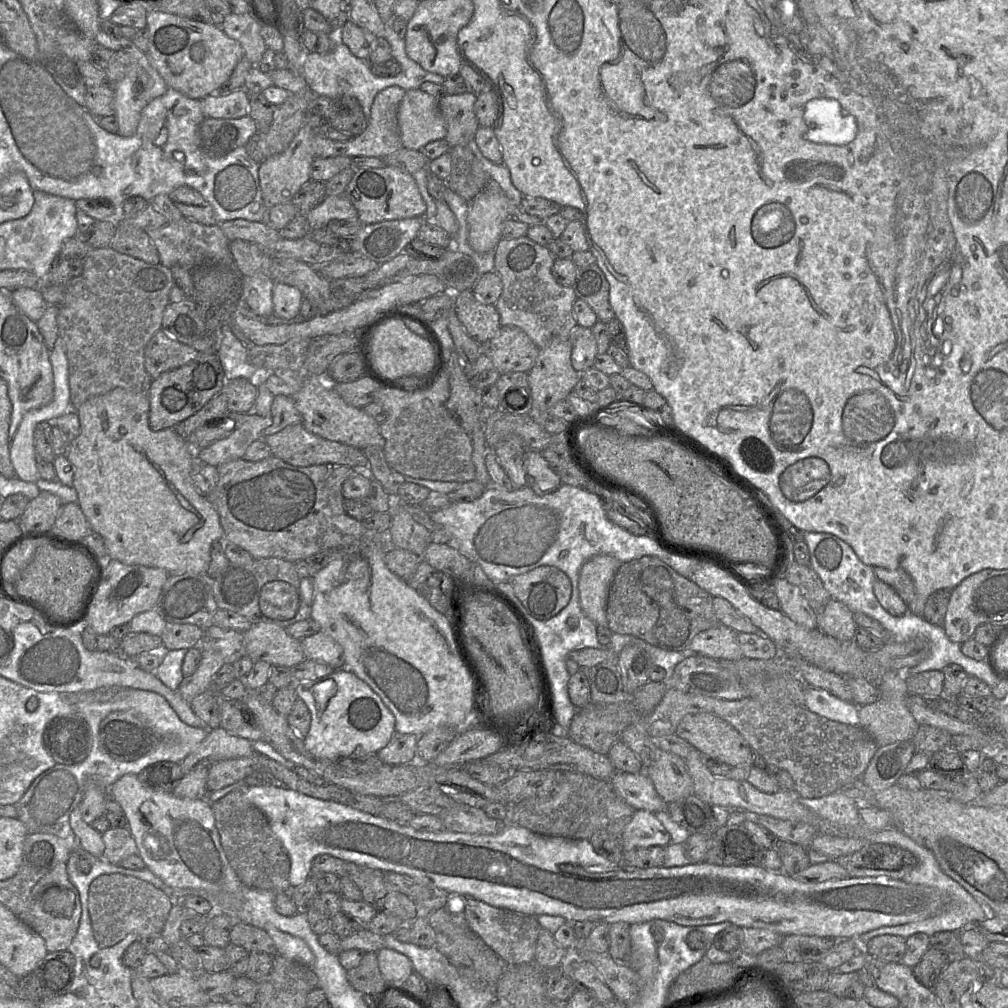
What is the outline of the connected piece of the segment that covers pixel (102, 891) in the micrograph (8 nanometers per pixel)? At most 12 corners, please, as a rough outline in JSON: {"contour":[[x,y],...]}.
{"contour":[[134,876],[89,887],[102,947],[160,935],[171,895]]}

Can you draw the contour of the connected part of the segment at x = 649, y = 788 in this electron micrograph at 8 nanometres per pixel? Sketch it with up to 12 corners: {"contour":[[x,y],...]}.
{"contour":[[617,771],[609,782],[636,810],[666,810],[645,772]]}

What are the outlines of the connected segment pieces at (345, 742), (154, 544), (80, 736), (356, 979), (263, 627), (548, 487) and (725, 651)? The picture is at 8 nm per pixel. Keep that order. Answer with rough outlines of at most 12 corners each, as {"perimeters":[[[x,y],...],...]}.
{"perimeters":[[[347,668],[294,690],[311,713],[309,752],[377,754],[392,712]],[[124,388],[65,454],[107,559],[207,574],[194,449]],[[76,713],[46,726],[43,743],[56,764],[78,764],[91,750]],[[366,952],[347,971],[363,995],[374,995],[387,984],[377,952]],[[271,623],[243,633],[254,662],[292,668],[306,660],[301,641]],[[541,451],[524,453],[528,485],[538,495],[562,484]],[[719,623],[696,634],[689,651],[738,660],[739,632]]]}

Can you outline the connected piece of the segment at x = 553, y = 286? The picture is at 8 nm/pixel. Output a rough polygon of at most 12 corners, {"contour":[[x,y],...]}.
{"contour":[[527,235],[502,238],[494,271],[501,326],[540,348],[570,339],[572,286]]}

